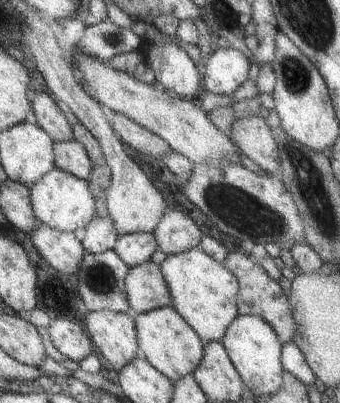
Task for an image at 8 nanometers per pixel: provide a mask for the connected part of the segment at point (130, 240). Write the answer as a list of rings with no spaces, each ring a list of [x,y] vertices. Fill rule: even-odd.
[[[134,232],[119,236],[113,250],[131,268],[151,259],[157,250],[157,241],[152,232]]]

